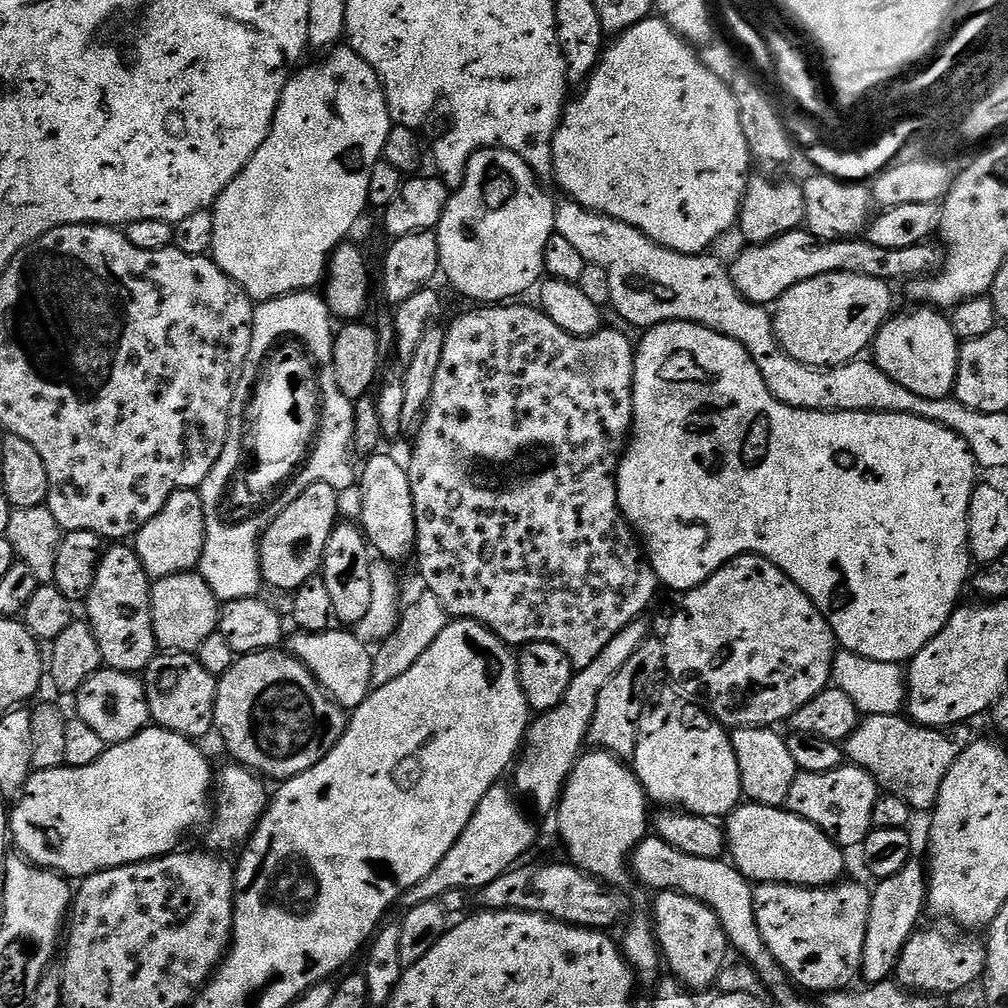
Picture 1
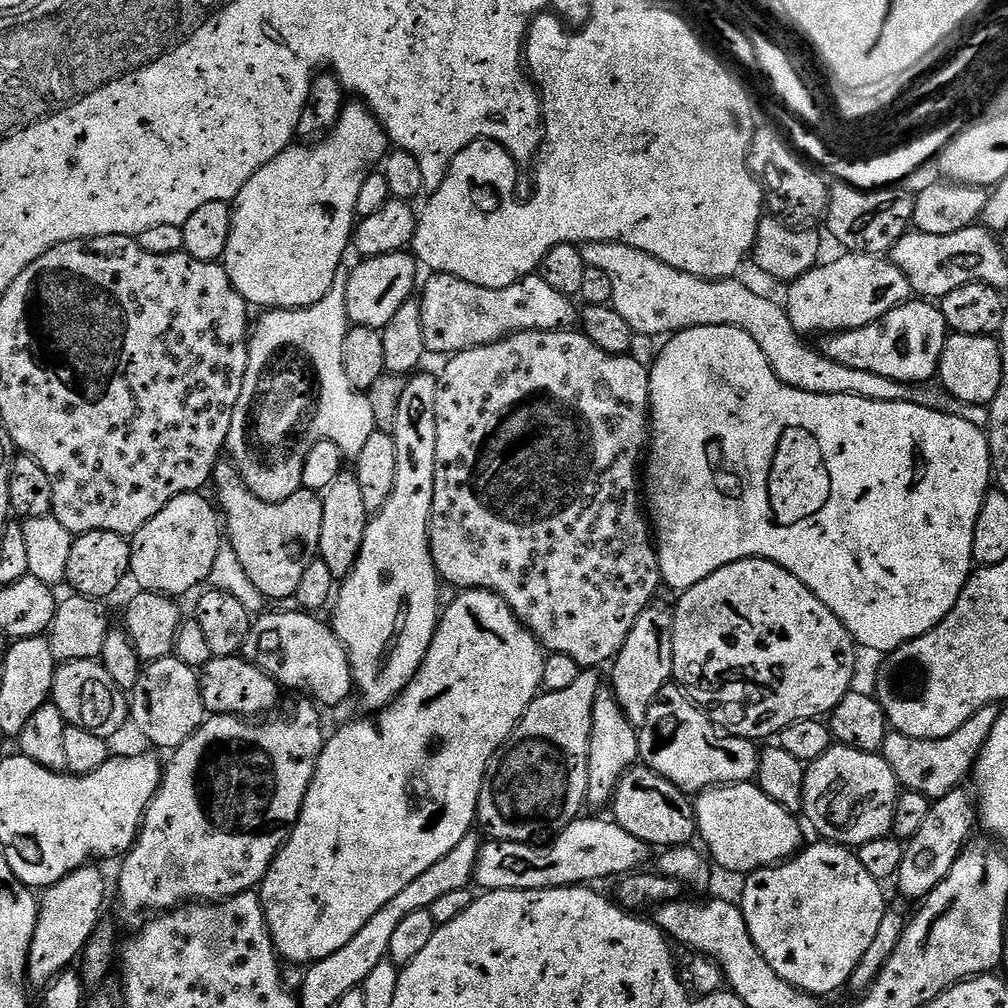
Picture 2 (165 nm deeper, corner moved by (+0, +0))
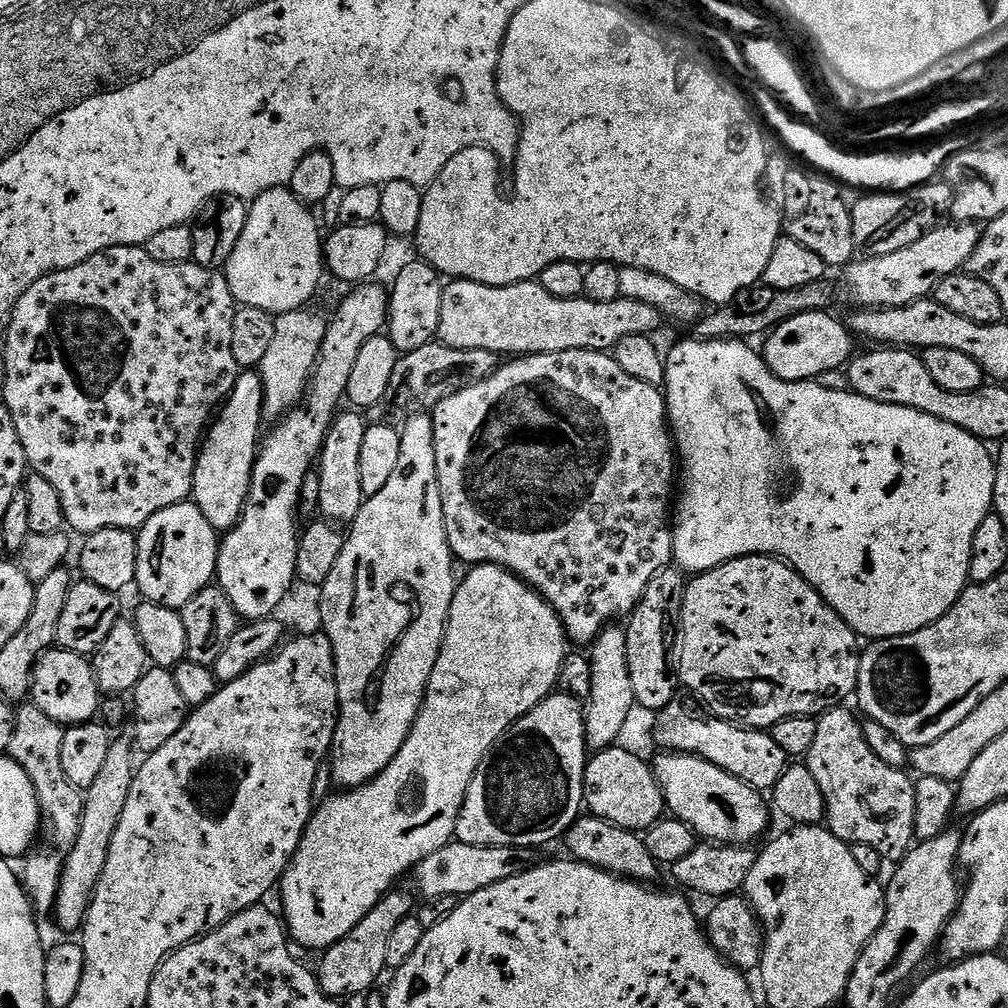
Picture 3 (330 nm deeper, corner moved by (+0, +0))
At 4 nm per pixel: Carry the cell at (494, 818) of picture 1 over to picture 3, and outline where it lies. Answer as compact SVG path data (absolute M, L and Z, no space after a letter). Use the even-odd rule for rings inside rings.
M393 890L387 896L383 896L378 906L374 906L374 910L370 910L370 914L366 914L366 918L362 918L362 922L358 922L358 926L354 926L354 930L346 934L346 938L327 948L321 955L324 957L320 960L320 968L318 967L318 979L320 989L327 996L333 998L363 996L375 989L372 987L379 982L380 975L388 968L386 942L390 942L390 934L394 934L402 918L413 915L413 893L409 892Z

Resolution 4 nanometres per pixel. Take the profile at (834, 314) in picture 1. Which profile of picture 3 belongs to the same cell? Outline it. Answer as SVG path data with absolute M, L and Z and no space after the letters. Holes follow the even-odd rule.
M948 222L943 226L932 228L922 238L918 238L918 242L914 242L914 246L894 250L894 254L857 259L847 265L846 268L846 273L848 272L848 292L857 300L857 305L860 308L901 308L907 304L913 304L916 300L931 297L937 284L940 284L947 276L959 273L967 265L978 246L980 234L981 229L977 225Z

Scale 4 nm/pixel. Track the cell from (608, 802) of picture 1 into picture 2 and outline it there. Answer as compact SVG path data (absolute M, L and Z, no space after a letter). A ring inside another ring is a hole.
M601 687L596 693L592 711L590 730L590 750L588 751L588 798L587 803L611 805L612 795L616 793L618 782L627 774L629 768L640 760L640 737L637 725L631 724L622 706L612 695L611 687Z

